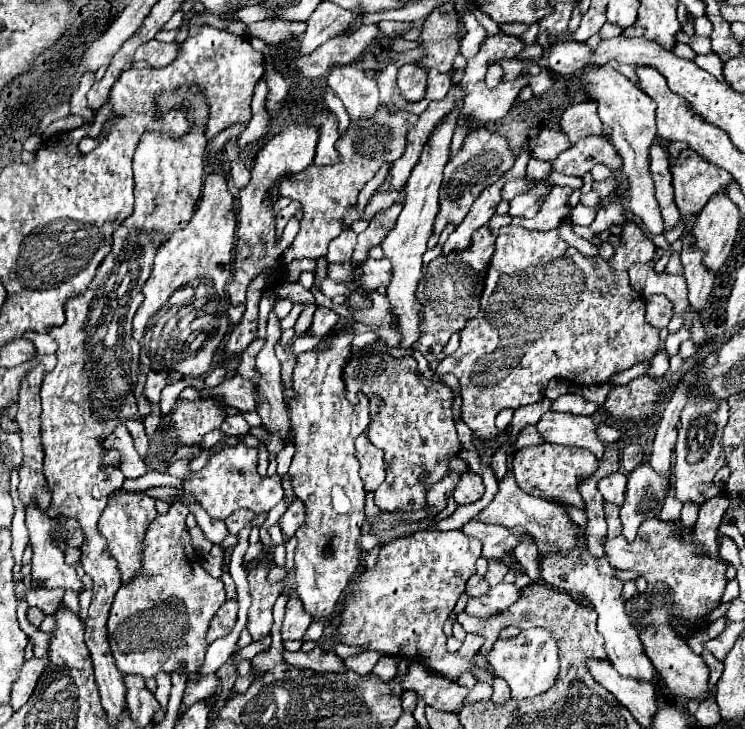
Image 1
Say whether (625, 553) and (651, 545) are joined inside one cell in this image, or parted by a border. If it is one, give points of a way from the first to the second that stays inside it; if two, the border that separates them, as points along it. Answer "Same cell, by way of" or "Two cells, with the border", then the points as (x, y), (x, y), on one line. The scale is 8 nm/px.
Same cell, by way of (630, 556)

